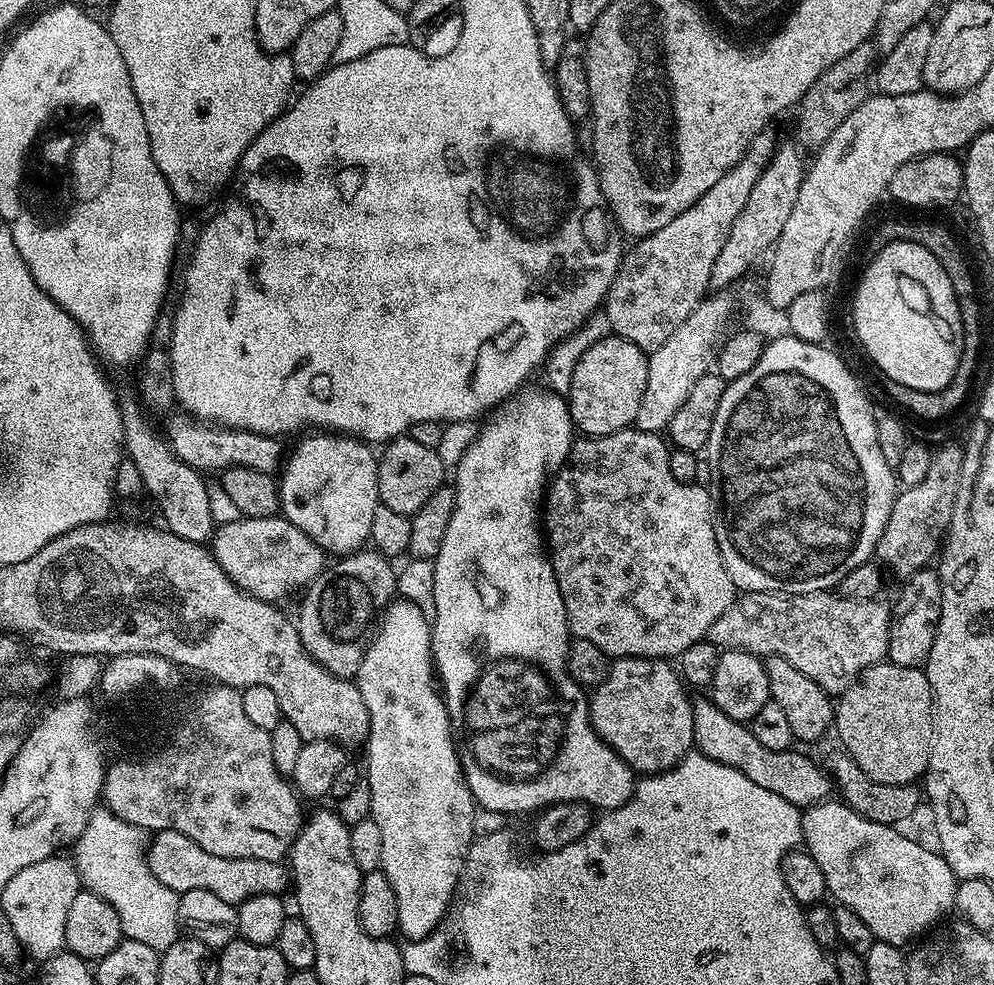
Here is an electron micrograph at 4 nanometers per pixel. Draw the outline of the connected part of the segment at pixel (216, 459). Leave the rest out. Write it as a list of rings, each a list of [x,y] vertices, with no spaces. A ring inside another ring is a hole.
[[[187,414],[179,415],[174,417],[168,426],[169,438],[167,439],[175,455],[196,471],[221,472],[238,465],[272,474],[281,467],[286,448],[280,445],[283,443],[277,437],[263,436],[257,432],[242,431],[239,428],[222,428],[199,421]]]

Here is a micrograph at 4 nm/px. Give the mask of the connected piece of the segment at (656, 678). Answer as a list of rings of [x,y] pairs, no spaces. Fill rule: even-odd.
[[[645,656],[613,659],[611,670],[591,693],[588,701],[588,717],[592,719],[596,735],[607,742],[637,774],[665,772],[666,769],[678,764],[681,758],[687,756],[694,748],[693,701],[688,700],[689,689],[679,671],[670,665],[668,660],[651,660]]]

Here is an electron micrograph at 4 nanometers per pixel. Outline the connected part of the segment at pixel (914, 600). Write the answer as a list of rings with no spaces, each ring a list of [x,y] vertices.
[[[925,566],[903,581],[904,589],[890,608],[888,621],[887,659],[898,666],[919,668],[927,665],[928,655],[934,646],[938,622],[942,614],[942,586],[940,573]]]

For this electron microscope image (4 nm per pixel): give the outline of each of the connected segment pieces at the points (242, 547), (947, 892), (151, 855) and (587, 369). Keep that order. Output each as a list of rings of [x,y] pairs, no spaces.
[[[280,514],[266,518],[240,517],[234,522],[219,525],[210,541],[210,551],[225,574],[239,589],[254,598],[269,602],[280,602],[283,596],[290,595],[295,588],[303,589],[326,567],[324,549],[318,547],[309,536],[302,534],[302,530],[298,530],[298,526],[294,526]]]
[[[827,800],[820,801],[817,804],[809,805],[801,815],[803,822],[803,834],[801,836],[805,851],[809,852],[811,857],[822,869],[822,876],[826,878],[827,893],[833,895],[843,907],[854,910],[858,914],[858,918],[862,918],[872,932],[876,940],[882,940],[887,944],[896,947],[903,947],[904,944],[910,940],[915,941],[919,939],[920,934],[924,933],[930,926],[934,925],[942,916],[948,912],[952,912],[956,902],[956,885],[958,883],[955,874],[950,870],[950,866],[945,862],[944,857],[939,854],[935,849],[928,849],[924,845],[908,838],[902,834],[897,827],[878,822],[870,822],[869,819],[862,818],[853,808],[840,800]]]
[[[178,830],[155,833],[147,845],[146,855],[150,874],[177,894],[186,890],[210,890],[222,902],[238,906],[260,892],[280,896],[290,888],[290,872],[283,863],[266,862],[262,858],[222,858],[202,850],[198,842],[186,838],[186,834],[178,834]]]
[[[615,334],[593,342],[574,367],[573,380],[566,395],[572,423],[585,437],[605,436],[631,428],[646,390],[648,356],[634,342]]]

